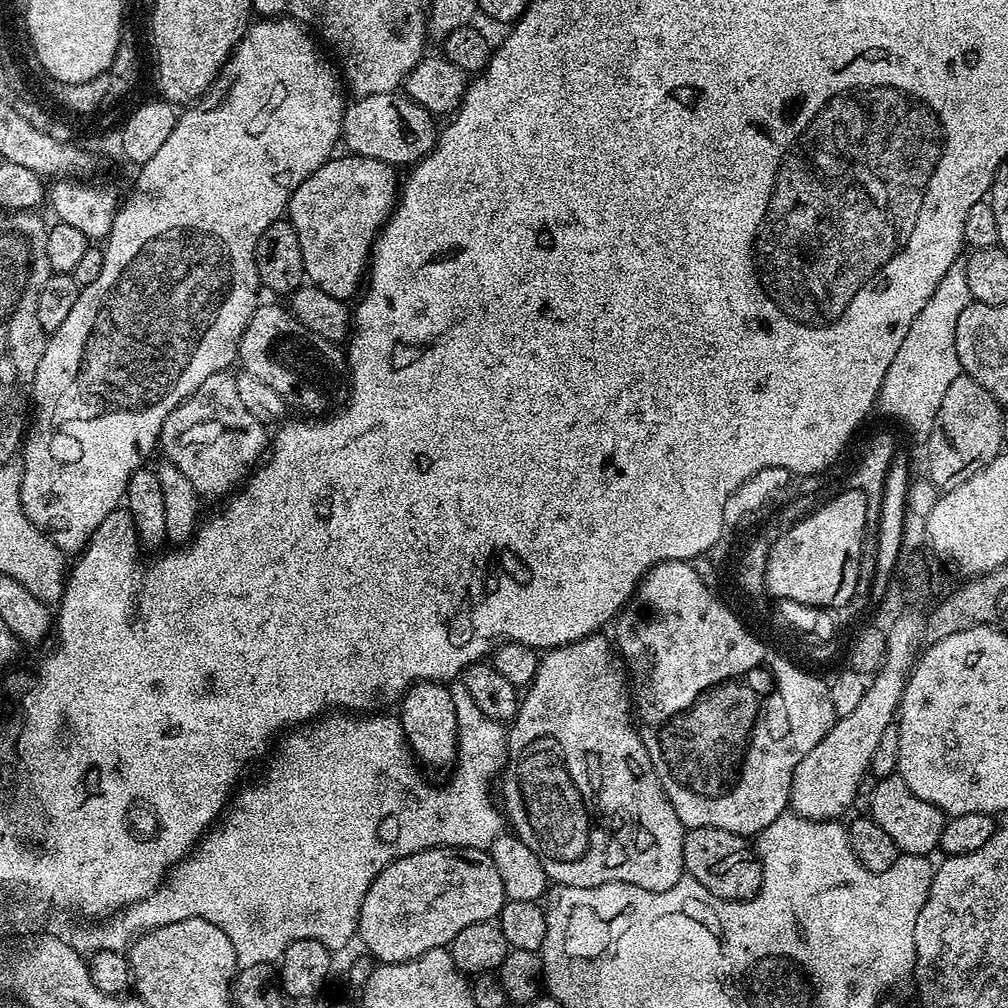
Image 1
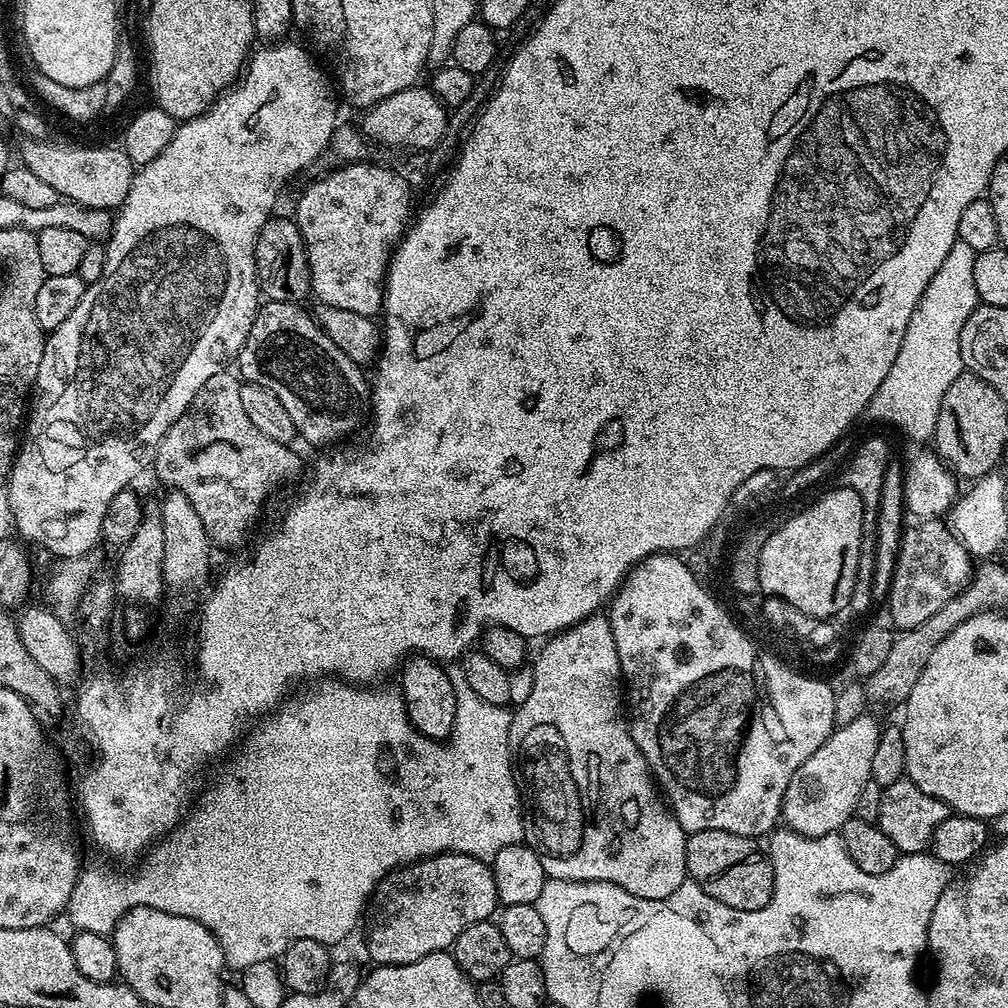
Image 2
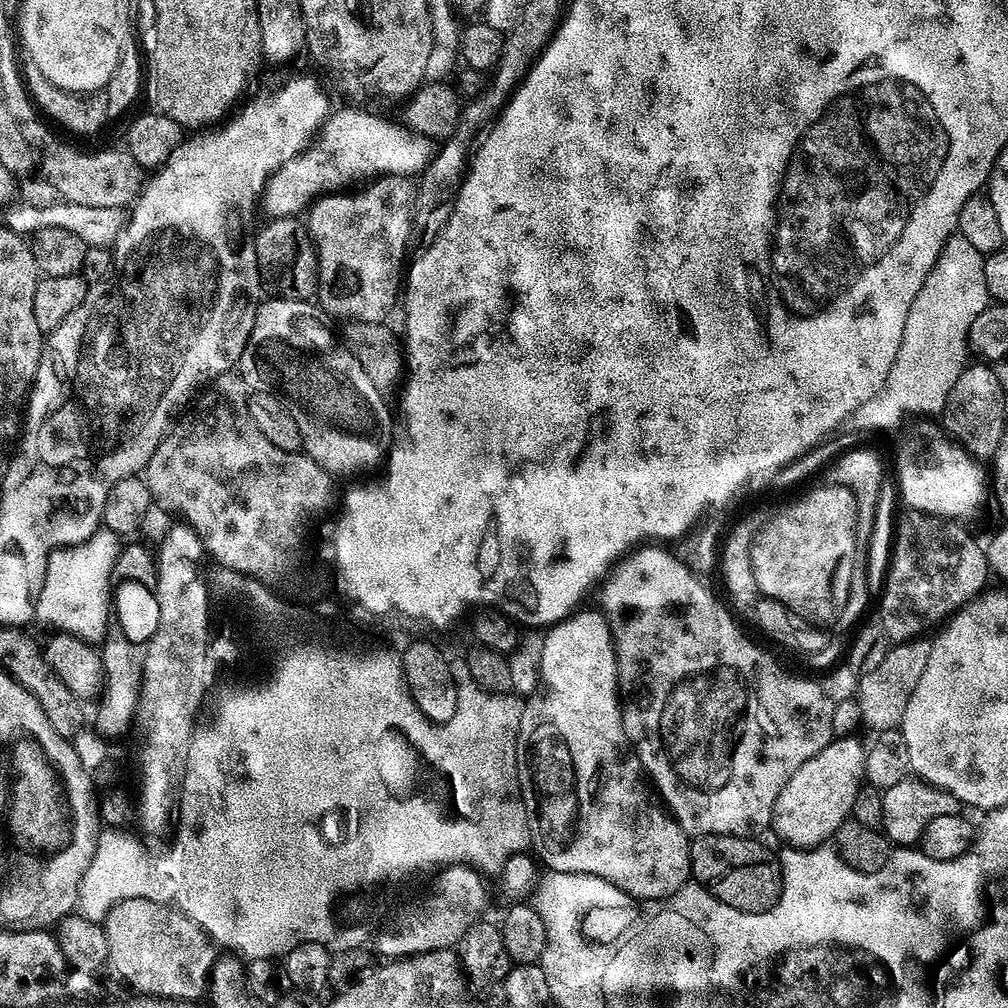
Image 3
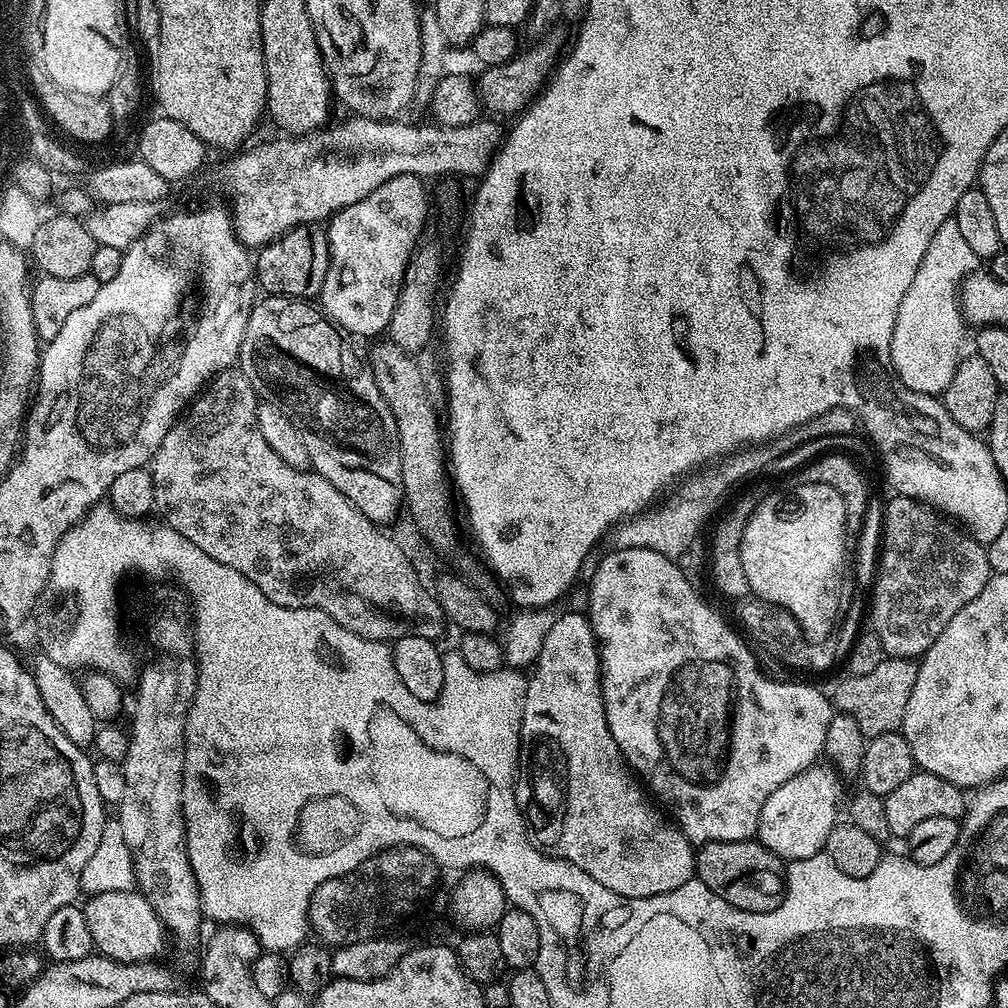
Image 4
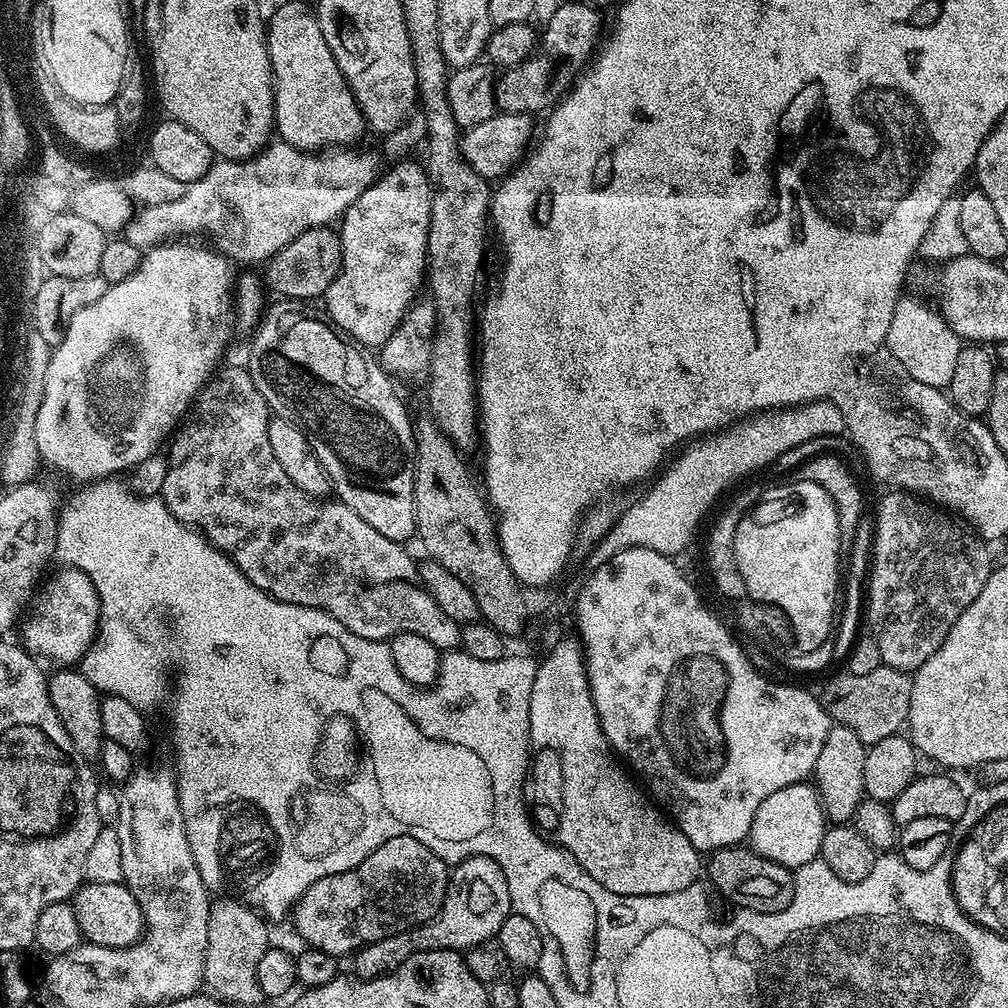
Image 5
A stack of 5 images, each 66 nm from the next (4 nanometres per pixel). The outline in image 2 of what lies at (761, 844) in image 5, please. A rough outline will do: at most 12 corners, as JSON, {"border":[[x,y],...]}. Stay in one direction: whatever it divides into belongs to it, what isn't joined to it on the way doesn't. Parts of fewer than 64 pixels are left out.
{"border":[[882,724],[839,725],[798,766],[780,807],[800,836],[855,817]]}

